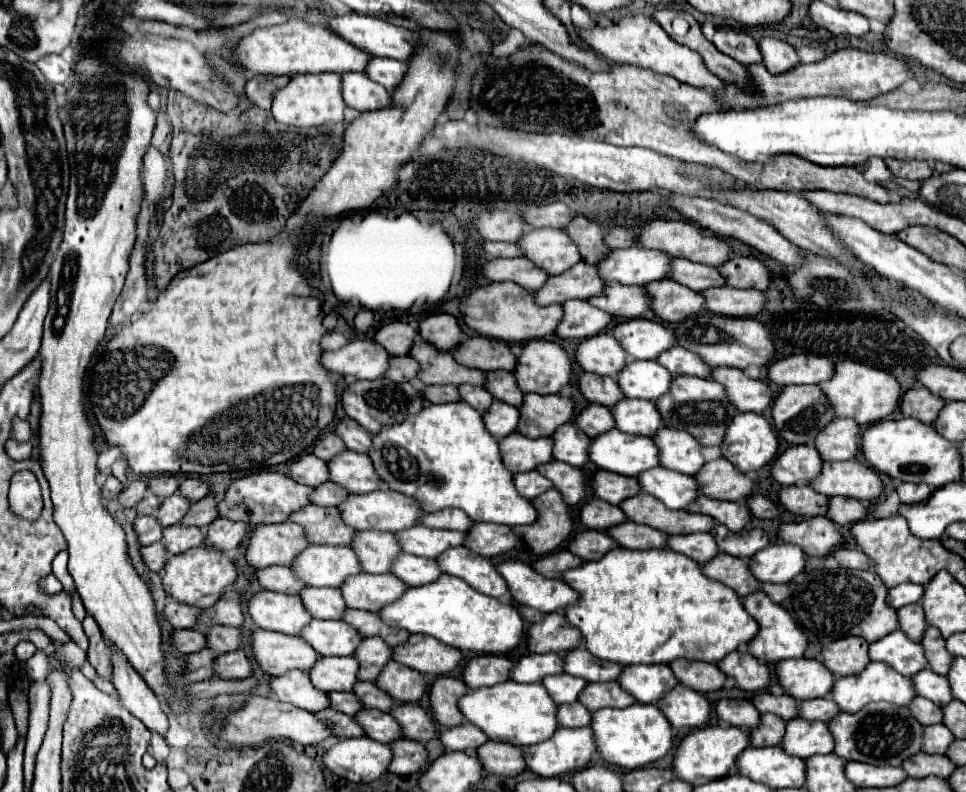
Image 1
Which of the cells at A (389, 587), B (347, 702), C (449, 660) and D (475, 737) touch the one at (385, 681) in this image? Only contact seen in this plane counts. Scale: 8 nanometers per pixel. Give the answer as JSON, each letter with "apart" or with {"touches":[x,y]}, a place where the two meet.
{"A":"apart","B":"apart","C":{"touches":[407,666]},"D":"apart"}

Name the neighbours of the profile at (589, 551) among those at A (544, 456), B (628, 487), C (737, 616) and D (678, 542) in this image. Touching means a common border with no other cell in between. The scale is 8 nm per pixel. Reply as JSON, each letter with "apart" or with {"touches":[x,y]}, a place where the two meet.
{"A":"apart","B":"apart","C":{"touches":[602,555]},"D":"apart"}

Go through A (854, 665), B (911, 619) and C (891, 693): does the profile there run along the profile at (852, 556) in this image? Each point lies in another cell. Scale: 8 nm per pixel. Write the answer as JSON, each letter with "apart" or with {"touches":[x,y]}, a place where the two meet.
{"A":"apart","B":"apart","C":"apart"}

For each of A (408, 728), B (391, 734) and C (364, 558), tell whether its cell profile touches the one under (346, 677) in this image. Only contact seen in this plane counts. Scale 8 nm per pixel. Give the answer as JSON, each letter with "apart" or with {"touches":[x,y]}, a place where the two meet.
{"A":"apart","B":"apart","C":"apart"}

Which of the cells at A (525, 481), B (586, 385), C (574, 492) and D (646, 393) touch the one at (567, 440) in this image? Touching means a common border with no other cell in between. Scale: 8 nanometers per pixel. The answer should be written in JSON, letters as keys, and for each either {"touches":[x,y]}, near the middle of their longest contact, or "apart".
{"A":"apart","B":"apart","C":{"touches":[566,463]},"D":"apart"}

